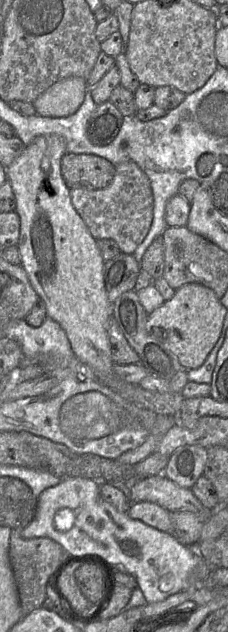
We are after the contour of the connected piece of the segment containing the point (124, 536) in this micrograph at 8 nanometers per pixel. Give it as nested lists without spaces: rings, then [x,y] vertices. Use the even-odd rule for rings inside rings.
[[[81,477],[63,478],[56,486],[45,489],[38,497],[37,510],[34,519],[24,529],[21,530],[22,537],[25,539],[41,537],[50,538],[51,540],[60,544],[70,555],[84,555],[93,553],[104,558],[109,564],[112,565],[112,567],[124,568],[128,573],[135,577],[137,581],[137,588],[142,591],[147,604],[163,601],[169,596],[187,589],[190,586],[190,580],[194,570],[202,560],[201,556],[193,548],[186,547],[178,543],[172,535],[152,528],[151,526],[148,526],[139,520],[134,520],[130,518],[127,513],[119,512],[114,506],[102,499],[99,492],[100,483],[107,482],[98,482],[96,480]]]

